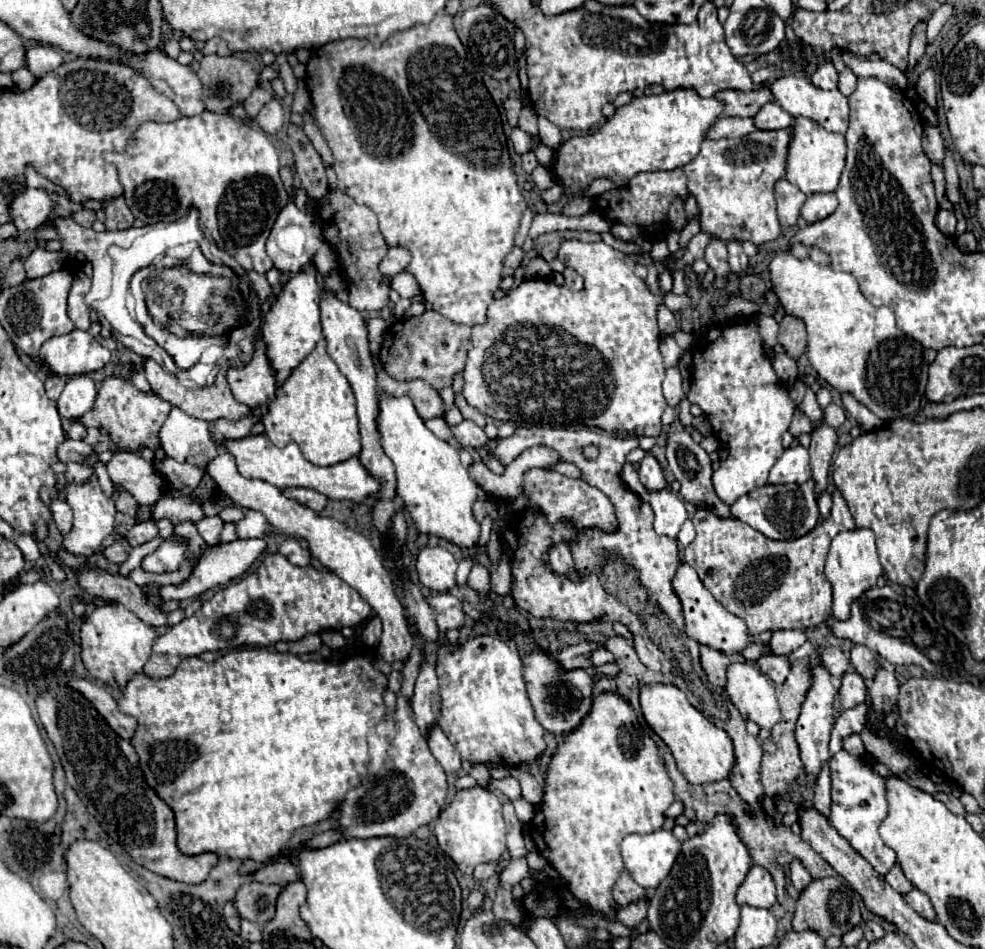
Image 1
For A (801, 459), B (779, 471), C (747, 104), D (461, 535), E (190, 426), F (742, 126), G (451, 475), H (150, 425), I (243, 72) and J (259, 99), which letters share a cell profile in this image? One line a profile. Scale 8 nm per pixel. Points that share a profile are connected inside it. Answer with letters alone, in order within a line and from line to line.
A B
C
D G
E
F
H
I
J

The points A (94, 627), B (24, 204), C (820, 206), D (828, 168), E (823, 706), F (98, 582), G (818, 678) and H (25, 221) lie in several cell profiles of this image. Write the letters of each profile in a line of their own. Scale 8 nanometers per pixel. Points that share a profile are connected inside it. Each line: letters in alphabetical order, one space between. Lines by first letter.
A
B H
C
D
E G
F

